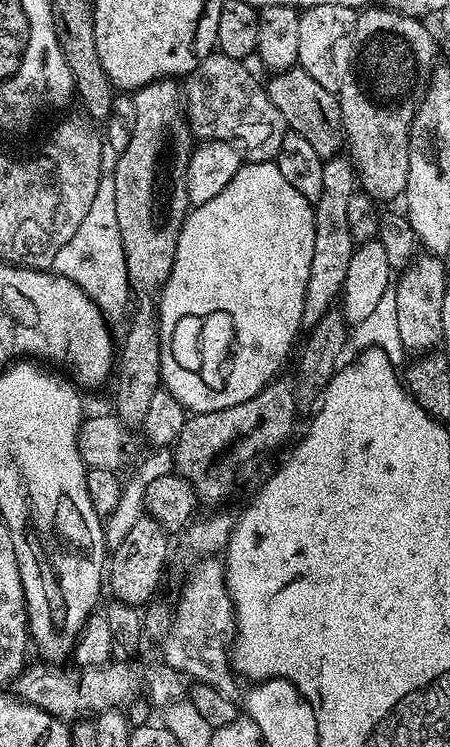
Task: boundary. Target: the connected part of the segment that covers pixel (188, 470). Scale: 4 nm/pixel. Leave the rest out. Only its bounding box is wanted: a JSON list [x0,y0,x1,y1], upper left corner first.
[174,380,298,506]

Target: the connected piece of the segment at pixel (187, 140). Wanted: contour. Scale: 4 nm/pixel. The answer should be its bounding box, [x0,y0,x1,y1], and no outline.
[110,78,194,297]

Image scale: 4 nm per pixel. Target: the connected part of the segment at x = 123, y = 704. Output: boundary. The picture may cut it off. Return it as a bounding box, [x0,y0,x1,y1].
[14,662,186,722]

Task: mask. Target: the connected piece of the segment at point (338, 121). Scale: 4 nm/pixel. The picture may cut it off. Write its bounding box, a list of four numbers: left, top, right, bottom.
[266,66,346,161]

